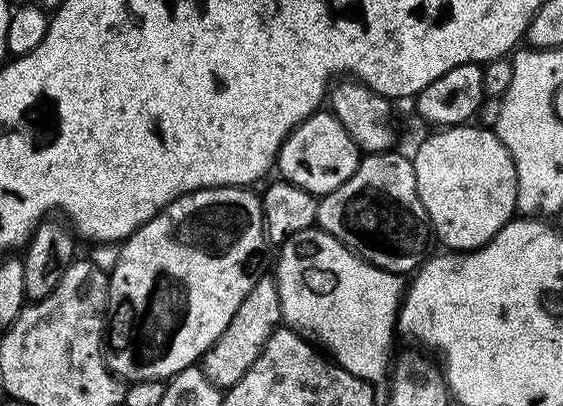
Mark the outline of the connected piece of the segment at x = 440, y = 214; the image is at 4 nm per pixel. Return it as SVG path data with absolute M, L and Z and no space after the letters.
M468 123L465 125L452 125L450 127L440 128L432 137L427 137L419 145L419 150L413 153L413 160L415 163L415 174L417 175L417 191L421 195L421 203L425 207L428 219L431 220L431 228L434 236L439 237L444 241L446 248L451 251L470 251L473 249L480 249L484 243L491 241L493 235L497 235L497 231L501 231L501 227L507 224L516 216L517 210L515 204L517 203L517 171L513 159L509 155L509 151L501 143L501 139L490 128L480 127L475 123Z

